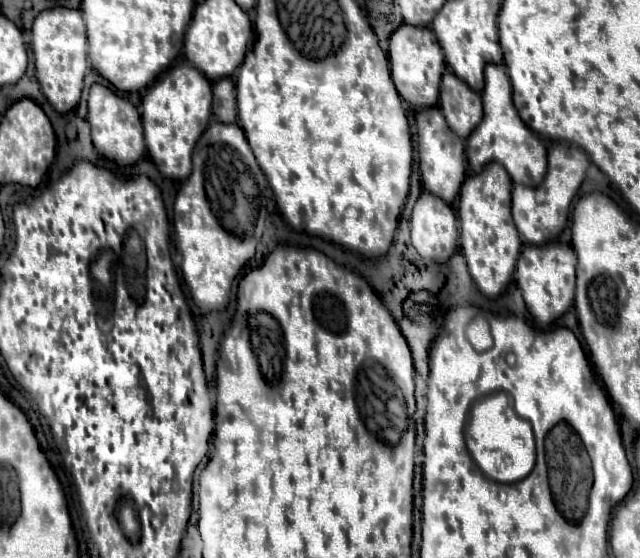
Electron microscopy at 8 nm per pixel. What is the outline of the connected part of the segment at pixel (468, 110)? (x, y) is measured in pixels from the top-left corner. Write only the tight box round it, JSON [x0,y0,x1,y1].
[439,71,483,139]

